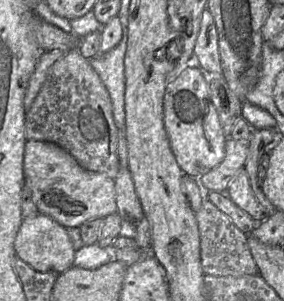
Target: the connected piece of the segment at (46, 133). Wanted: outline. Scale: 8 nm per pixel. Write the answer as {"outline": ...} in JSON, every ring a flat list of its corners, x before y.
{"outline":[[77,48,66,52,63,55,63,57,57,60,48,70,45,81,37,97,33,101,30,110,25,112,25,137,27,141,36,140,36,141,54,143,60,146,61,148,65,149,78,162,78,164,81,167,85,168,86,170,103,173,111,178,116,177,120,166,119,166,119,159,117,155,118,129,115,125,114,118,113,118,112,102,107,89,105,88,104,84,100,80,98,74,92,68,89,60,84,58]]}

